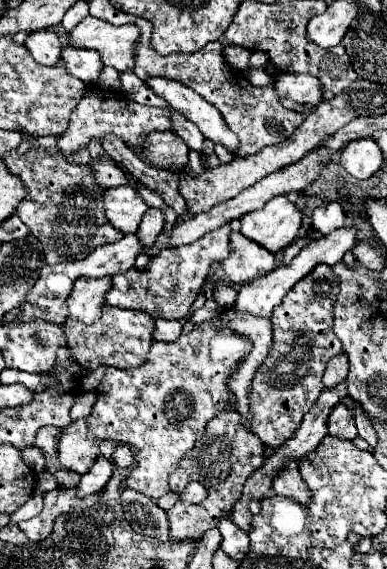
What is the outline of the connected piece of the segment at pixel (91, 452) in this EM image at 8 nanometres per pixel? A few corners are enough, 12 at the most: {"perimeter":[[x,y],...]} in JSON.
{"perimeter":[[206,321],[108,367],[92,413],[60,433],[84,475],[130,443],[126,487],[152,499],[210,421],[252,343]]}

